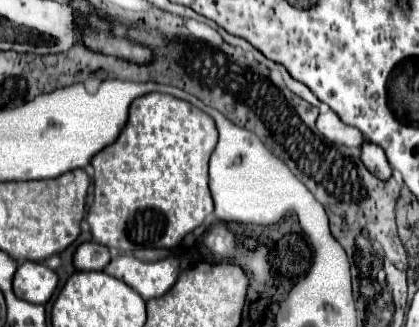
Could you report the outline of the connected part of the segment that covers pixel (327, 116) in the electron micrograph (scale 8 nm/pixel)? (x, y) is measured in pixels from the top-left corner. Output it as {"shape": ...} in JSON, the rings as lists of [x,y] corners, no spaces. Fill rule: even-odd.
{"shape":[[[327,108],[319,114],[317,130],[331,142],[337,142],[337,144],[343,144],[349,148],[359,148],[365,142],[365,136],[357,128],[343,124],[341,118],[331,108]]]}

